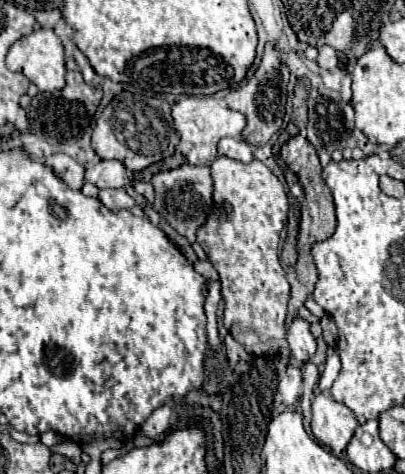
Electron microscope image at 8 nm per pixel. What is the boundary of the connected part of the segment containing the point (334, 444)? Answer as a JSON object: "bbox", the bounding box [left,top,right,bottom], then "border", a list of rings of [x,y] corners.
{"bbox":[312,393,358,457],"border":[[[316,393],[312,401],[312,433],[336,457],[344,453],[356,427],[358,421],[346,405],[336,403],[330,395]]]}

